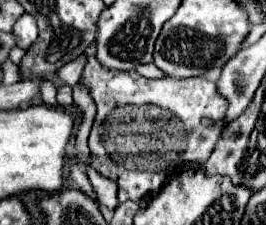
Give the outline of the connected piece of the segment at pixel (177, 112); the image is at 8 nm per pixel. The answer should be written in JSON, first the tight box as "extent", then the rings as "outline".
{"extent":[79,55,227,203],"outline":[[[89,55],[79,81],[89,89],[97,105],[89,135],[91,165],[103,177],[119,183],[121,203],[159,193],[167,177],[183,171],[183,165],[201,169],[221,137],[221,125],[201,125],[203,117],[219,121],[227,109],[227,101],[217,93],[215,83],[205,77],[145,79],[137,71],[105,69]]]}

